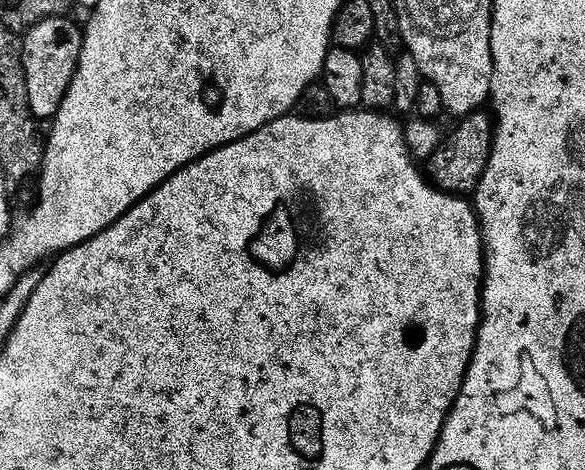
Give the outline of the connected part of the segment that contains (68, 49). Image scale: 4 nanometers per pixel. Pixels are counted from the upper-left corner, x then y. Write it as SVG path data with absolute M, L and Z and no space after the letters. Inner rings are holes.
M67 17L46 19L33 25L22 36L25 85L29 89L29 109L40 121L54 120L65 93L77 73L77 65L83 48L83 31ZM47 119L47 120L46 120Z

